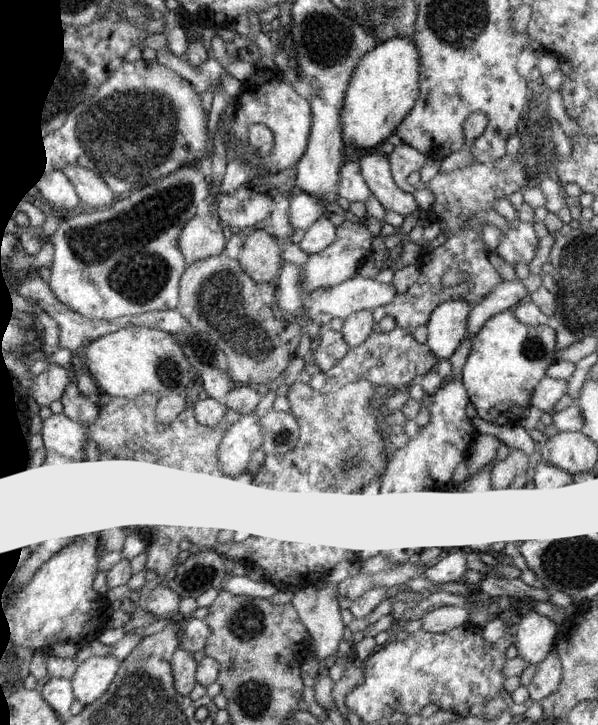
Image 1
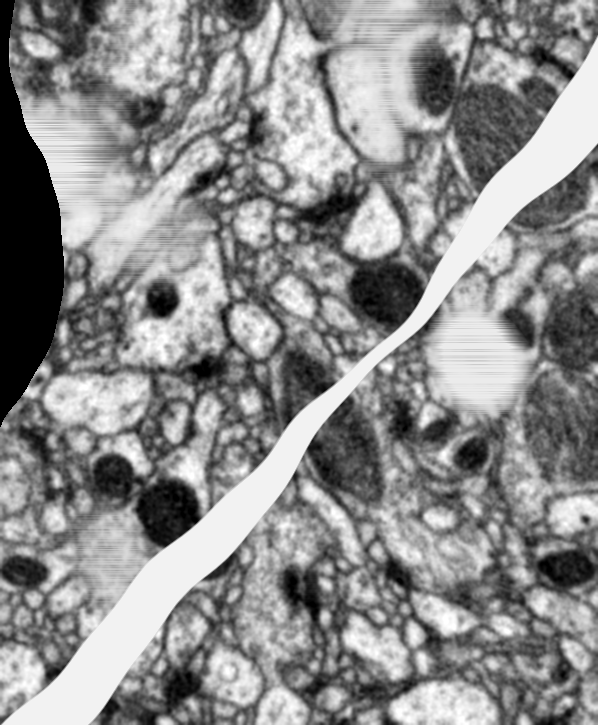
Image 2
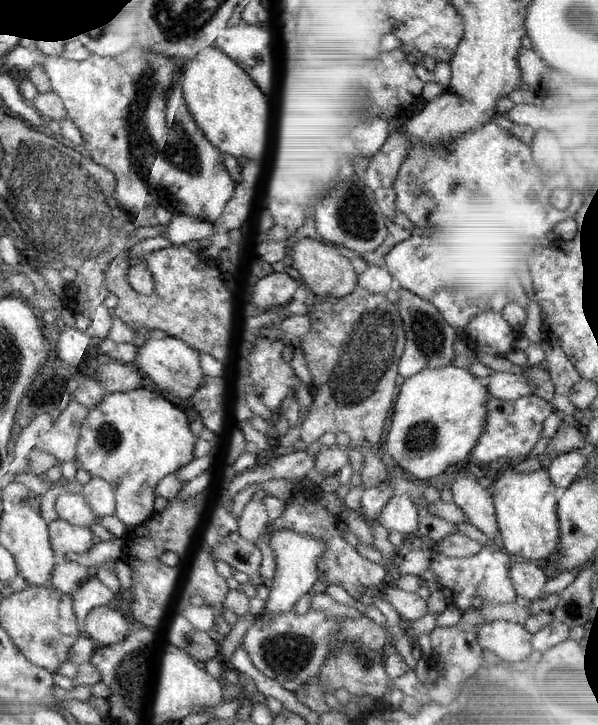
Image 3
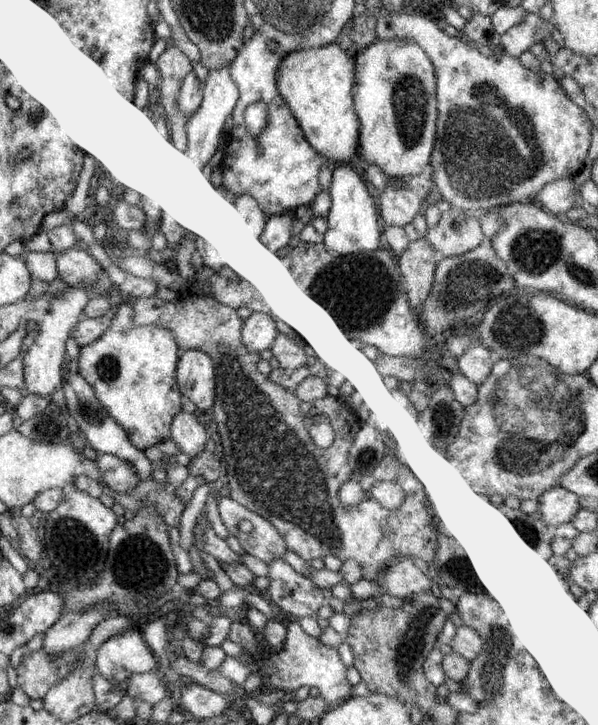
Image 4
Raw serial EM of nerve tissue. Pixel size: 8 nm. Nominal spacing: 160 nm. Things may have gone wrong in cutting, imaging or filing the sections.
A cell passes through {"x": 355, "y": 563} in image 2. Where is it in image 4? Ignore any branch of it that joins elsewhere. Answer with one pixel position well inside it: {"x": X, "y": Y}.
{"x": 259, "y": 539}

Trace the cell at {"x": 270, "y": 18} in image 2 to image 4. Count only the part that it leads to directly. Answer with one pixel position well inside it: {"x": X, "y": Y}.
{"x": 204, "y": 128}

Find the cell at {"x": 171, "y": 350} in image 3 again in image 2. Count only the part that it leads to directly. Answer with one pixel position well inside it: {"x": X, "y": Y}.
{"x": 254, "y": 330}

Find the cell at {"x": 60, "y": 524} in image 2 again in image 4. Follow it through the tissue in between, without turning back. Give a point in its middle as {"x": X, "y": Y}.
{"x": 8, "y": 586}

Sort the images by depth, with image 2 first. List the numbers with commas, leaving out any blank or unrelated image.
2, 4, 1, 3

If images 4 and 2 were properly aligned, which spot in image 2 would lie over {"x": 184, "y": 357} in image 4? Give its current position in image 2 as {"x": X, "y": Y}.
{"x": 227, "y": 301}

